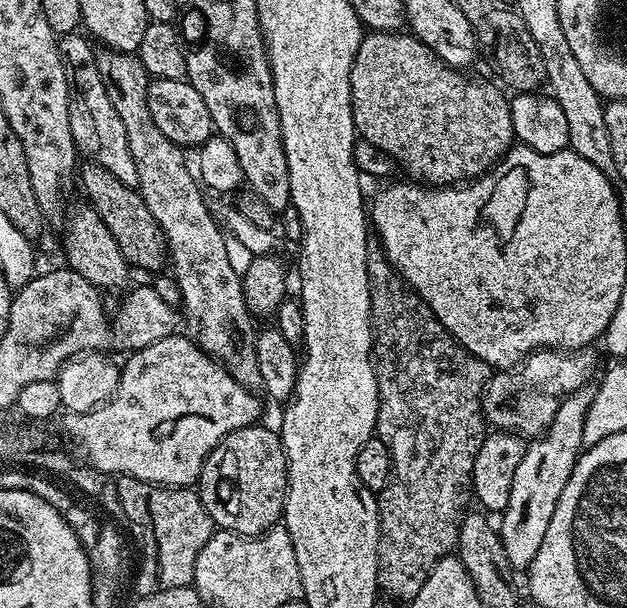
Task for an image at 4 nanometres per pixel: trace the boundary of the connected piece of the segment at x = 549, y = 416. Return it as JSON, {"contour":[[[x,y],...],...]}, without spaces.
{"contour":[[[541,349],[512,367],[497,370],[484,389],[482,410],[489,428],[519,435],[532,441],[544,434],[554,421],[563,399],[573,395],[589,382],[596,367],[592,349],[576,349],[565,353],[560,349]]]}

